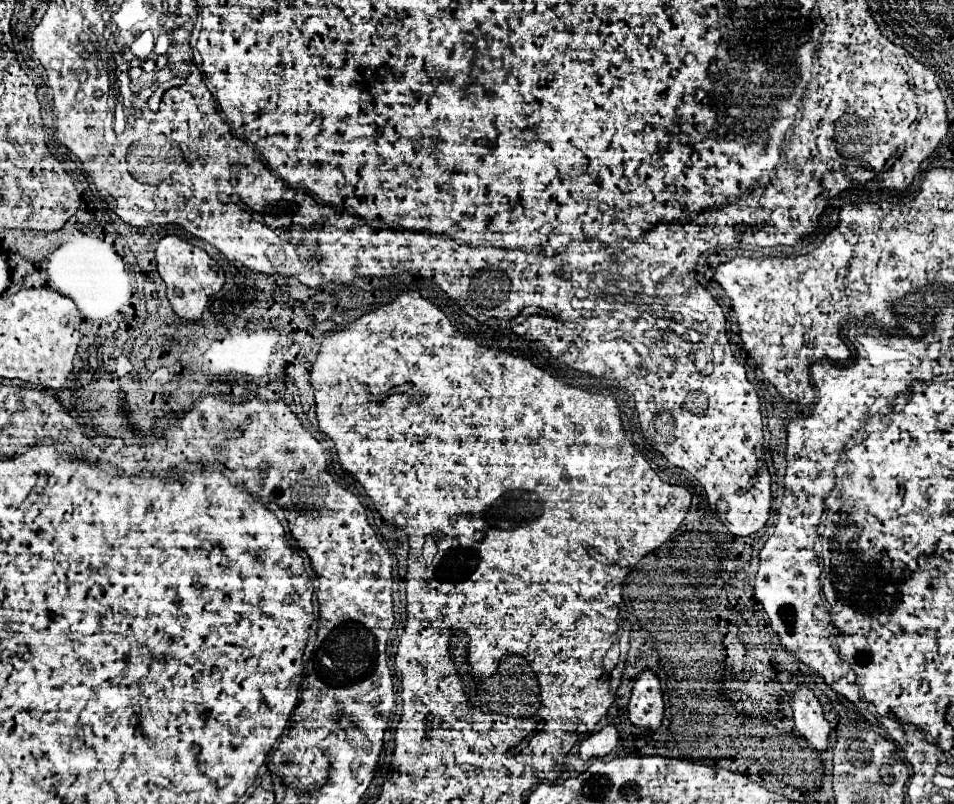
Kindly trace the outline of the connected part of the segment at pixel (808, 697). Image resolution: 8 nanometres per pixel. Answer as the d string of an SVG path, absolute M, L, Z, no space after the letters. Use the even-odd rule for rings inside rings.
M805 683L797 685L797 691L793 691L791 709L793 709L797 731L815 749L827 749L831 727L823 715L819 699L815 697L815 693Z

